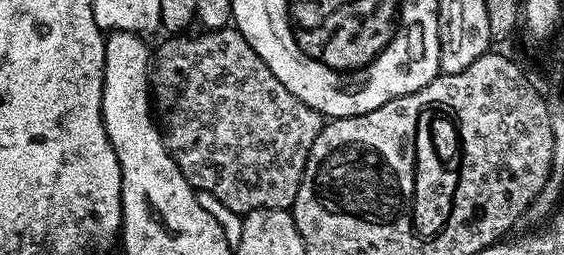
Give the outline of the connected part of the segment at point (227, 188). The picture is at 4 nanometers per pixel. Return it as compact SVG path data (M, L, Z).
M236 28L194 33L167 37L152 54L152 106L174 163L195 191L212 192L232 212L245 216L254 210L290 210L312 144L324 125L323 115L288 92Z

